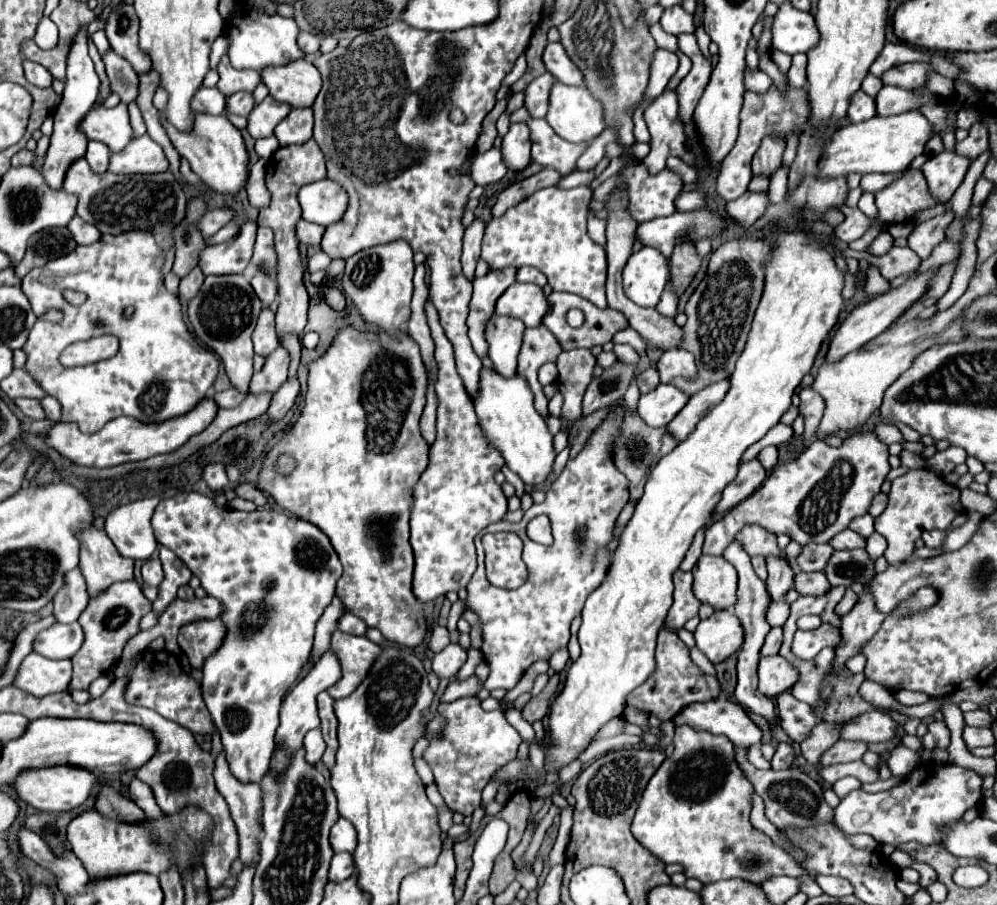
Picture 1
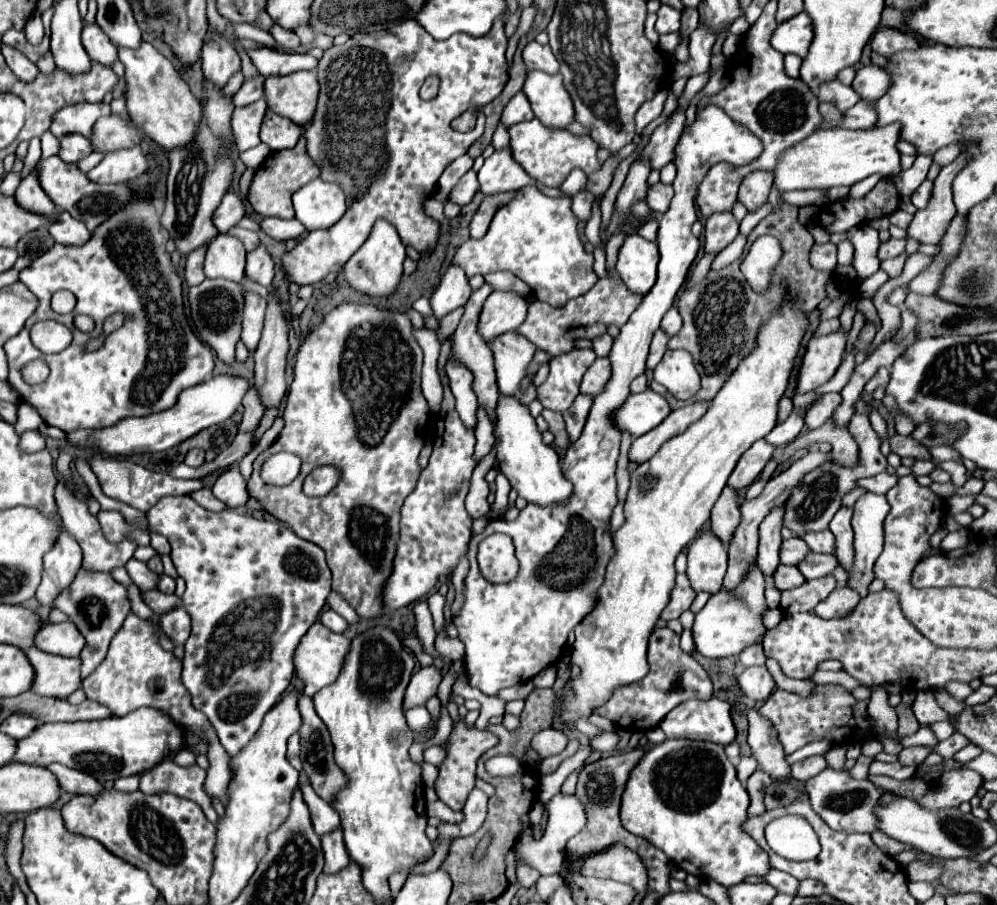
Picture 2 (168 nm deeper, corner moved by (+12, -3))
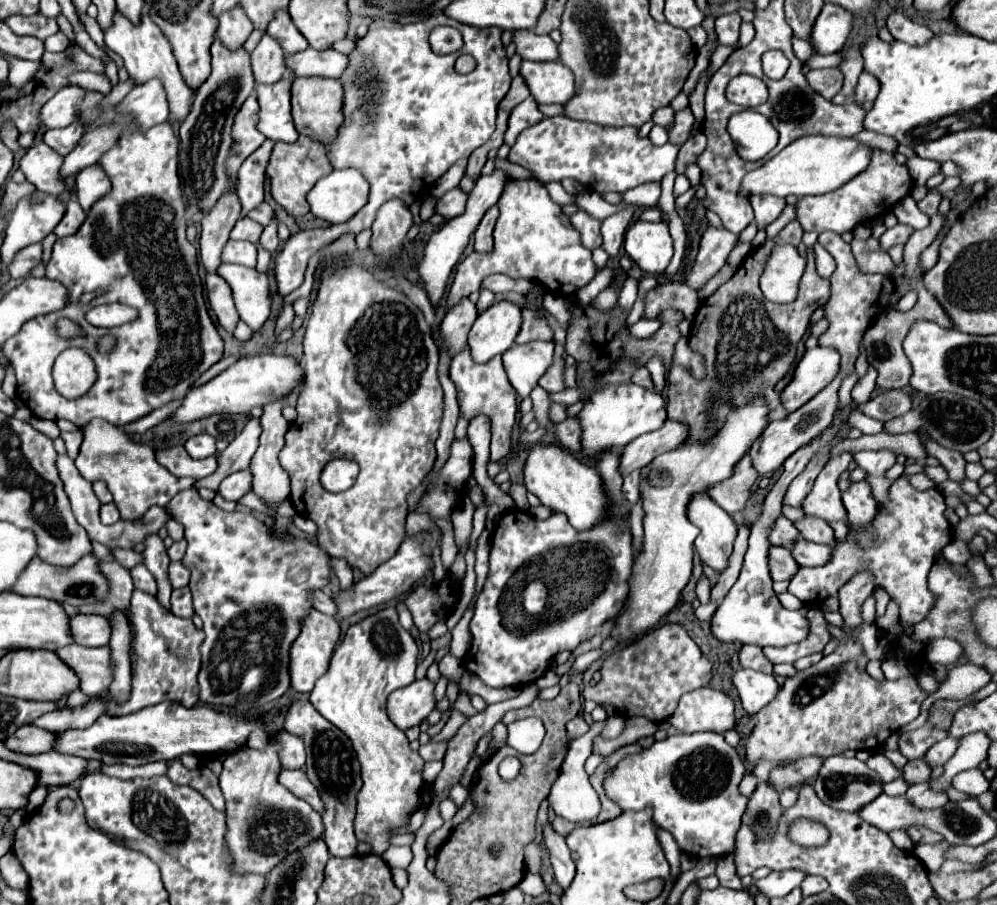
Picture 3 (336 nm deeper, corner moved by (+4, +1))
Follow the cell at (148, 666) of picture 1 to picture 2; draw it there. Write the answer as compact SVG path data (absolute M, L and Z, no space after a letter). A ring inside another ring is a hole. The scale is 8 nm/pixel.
M130 612L118 630L116 638L112 638L110 650L106 658L100 662L100 666L82 682L82 690L86 692L88 700L94 700L98 704L104 704L112 716L124 716L140 706L150 706L164 710L166 714L172 716L178 724L182 724L188 732L196 732L202 738L208 740L208 760L210 760L210 770L206 774L204 790L208 794L214 794L226 804L226 786L232 778L228 770L230 756L226 750L220 746L216 732L212 730L212 724L192 706L192 698L184 684L180 682L180 672L182 672L182 660L174 656L174 652L168 652L160 646L160 630L154 620L144 620Z

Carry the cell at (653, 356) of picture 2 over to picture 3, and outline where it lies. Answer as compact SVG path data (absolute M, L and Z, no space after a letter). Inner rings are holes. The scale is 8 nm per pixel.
M652 356L648 362L646 362L646 368L650 370L652 374L652 380L656 384L656 392L662 392L664 384L666 384L666 366L664 366L664 358L660 356Z

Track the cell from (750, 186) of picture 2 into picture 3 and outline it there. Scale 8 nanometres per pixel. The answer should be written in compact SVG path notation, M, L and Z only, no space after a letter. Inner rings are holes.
M754 194L750 198L750 202L752 202L754 214L756 214L758 228L766 228L770 222L774 222L780 216L780 212L784 210L784 206L786 206L784 198L776 198L772 194L764 194L764 196Z

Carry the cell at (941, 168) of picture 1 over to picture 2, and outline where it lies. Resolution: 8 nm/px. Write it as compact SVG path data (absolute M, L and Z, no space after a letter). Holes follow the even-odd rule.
M926 180L926 182L912 194L912 204L914 204L918 210L922 210L922 208L928 204L930 194L932 194L932 182Z

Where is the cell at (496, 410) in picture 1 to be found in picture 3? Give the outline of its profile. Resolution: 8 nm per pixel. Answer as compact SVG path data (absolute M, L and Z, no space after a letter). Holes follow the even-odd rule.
M530 444L528 446L528 458L524 464L524 486L528 492L532 492L534 496L538 496L538 500L548 506L554 512L564 512L570 520L570 524L576 530L586 530L590 526L594 526L596 522L600 522L600 518L604 518L606 512L606 496L602 492L602 480L596 474L596 470L580 460L576 460L568 450L564 450L558 444Z

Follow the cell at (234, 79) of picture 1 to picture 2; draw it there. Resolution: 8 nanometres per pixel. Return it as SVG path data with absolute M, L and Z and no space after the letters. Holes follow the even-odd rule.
M212 34L212 38L202 48L204 76L214 84L224 86L236 70L240 70L240 56L234 46L220 34Z

